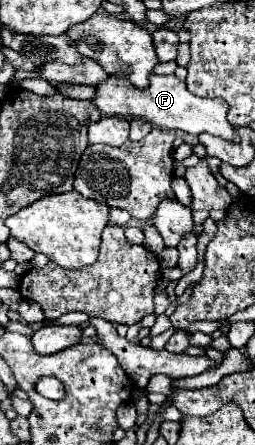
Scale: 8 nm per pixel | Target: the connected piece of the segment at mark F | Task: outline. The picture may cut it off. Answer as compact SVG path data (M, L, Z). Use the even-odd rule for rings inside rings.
M110 74L106 78L106 82L96 84L96 96L94 96L94 104L100 112L108 114L108 116L134 116L134 118L142 118L146 122L150 122L156 128L162 130L182 130L188 134L202 134L208 132L212 136L220 136L224 140L236 140L234 134L234 126L226 120L226 112L228 112L228 104L220 98L200 98L192 92L188 92L186 84L182 80L178 80L174 74L172 76L150 76L150 84L146 88L136 88L130 84L130 80L126 78L126 74Z

